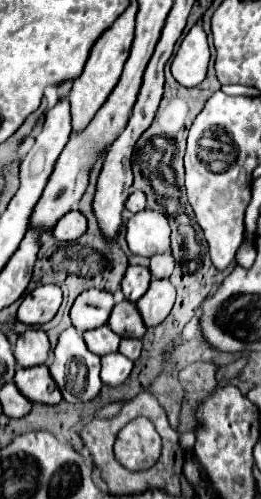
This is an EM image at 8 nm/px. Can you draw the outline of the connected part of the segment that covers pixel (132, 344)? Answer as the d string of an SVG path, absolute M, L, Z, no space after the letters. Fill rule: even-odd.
M123 338L121 346L119 346L119 352L135 362L141 354L141 340L139 338Z

